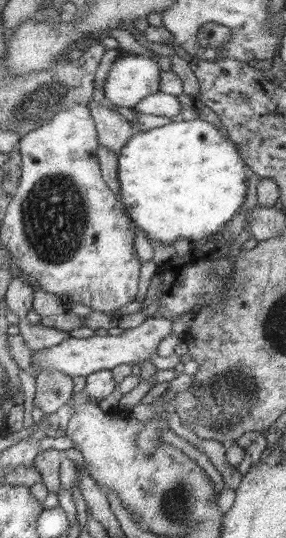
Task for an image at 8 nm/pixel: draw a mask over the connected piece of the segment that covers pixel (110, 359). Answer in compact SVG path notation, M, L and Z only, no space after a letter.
M149 315L148 318L135 328L126 329L124 333L117 336L106 335L93 335L88 338L75 338L69 336L60 344L45 348L39 351L34 351L31 354L31 365L35 366L40 372L42 370L60 370L70 377L89 377L93 373L98 373L99 370L112 370L120 364L130 364L131 366L139 364L140 361L150 359L150 356L157 353L161 341L172 334L172 319L160 316Z

